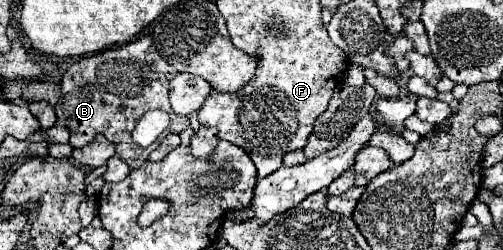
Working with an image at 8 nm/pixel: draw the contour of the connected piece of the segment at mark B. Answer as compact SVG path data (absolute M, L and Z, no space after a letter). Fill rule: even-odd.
M140 35L118 49L108 49L92 57L82 57L80 61L72 63L70 69L62 75L62 95L54 109L58 125L68 127L70 131L72 147L84 147L90 143L90 139L94 139L94 135L102 133L116 145L116 153L130 169L140 167L148 159L152 149L138 147L132 141L132 131L136 127L136 121L146 111L162 109L170 113L168 85L174 75L174 67L166 63L152 45L154 41L150 35ZM132 71L138 73L140 83L136 89L132 89L132 93L124 93L124 79L128 79Z

